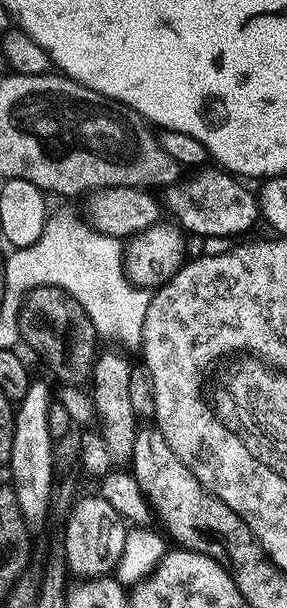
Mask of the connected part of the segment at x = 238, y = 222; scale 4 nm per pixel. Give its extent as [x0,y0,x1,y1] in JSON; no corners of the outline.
[165,167,260,237]

